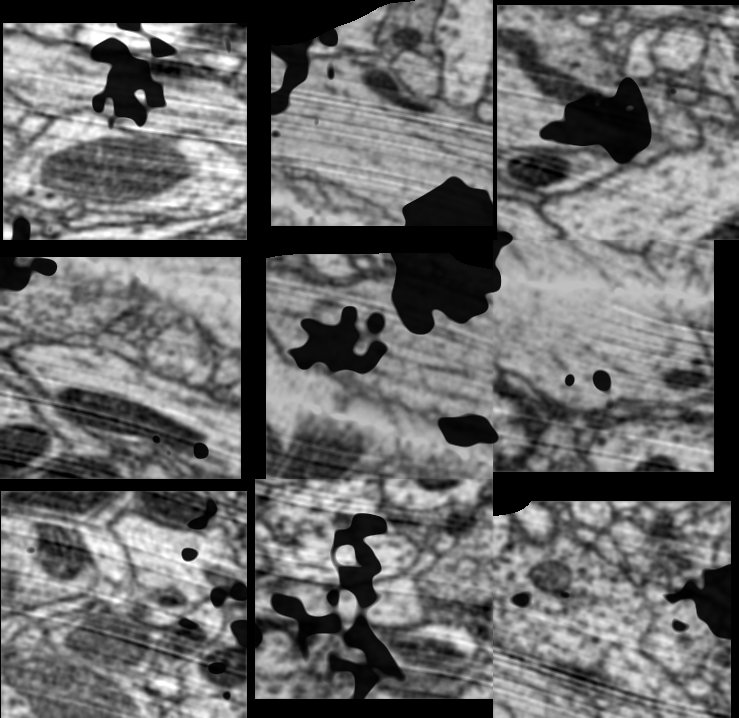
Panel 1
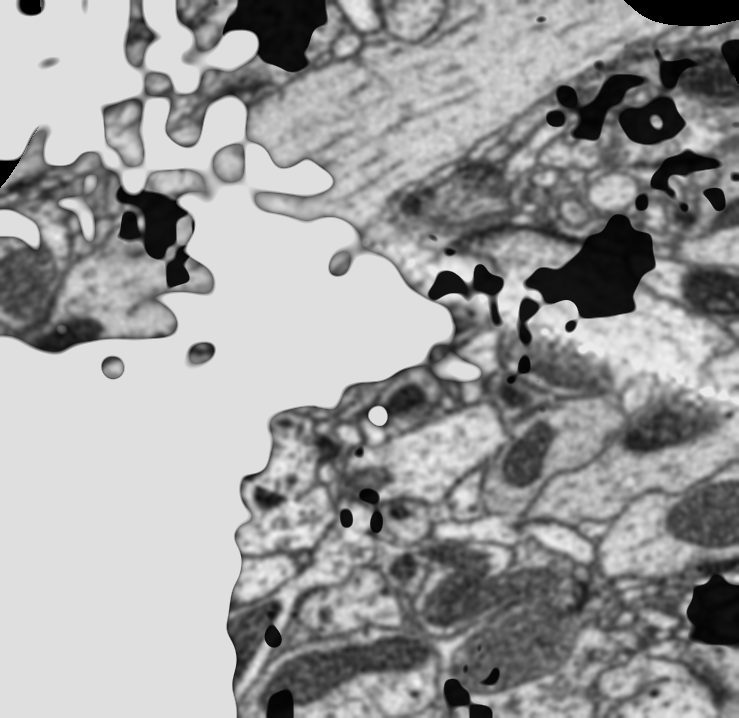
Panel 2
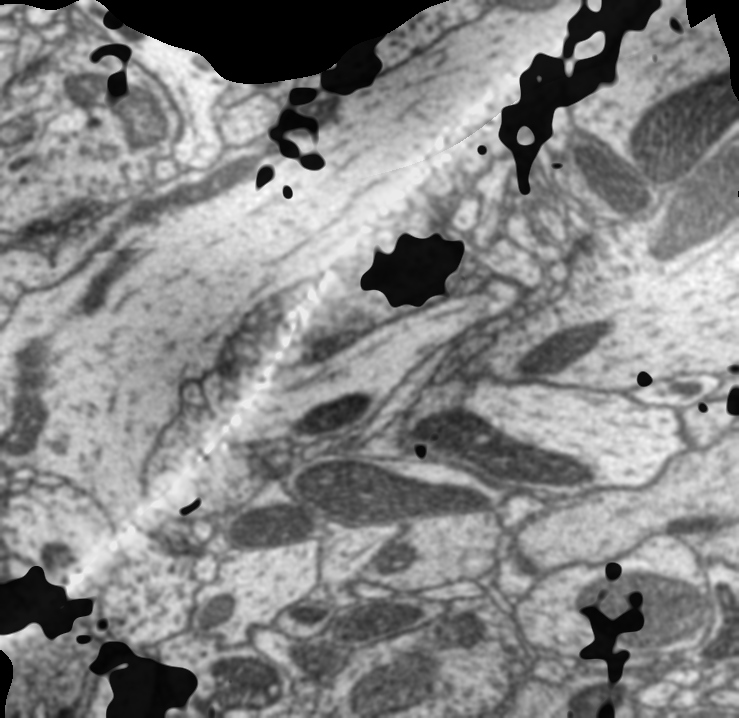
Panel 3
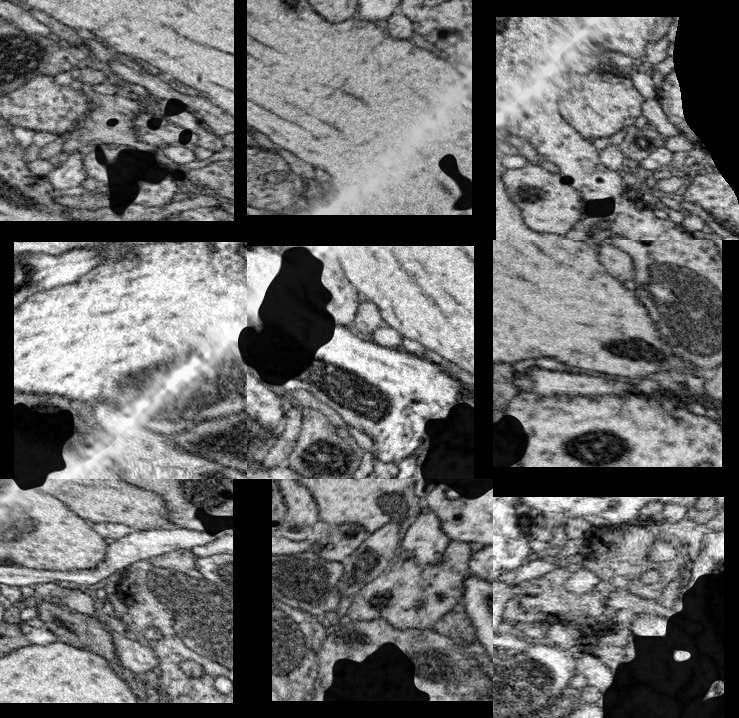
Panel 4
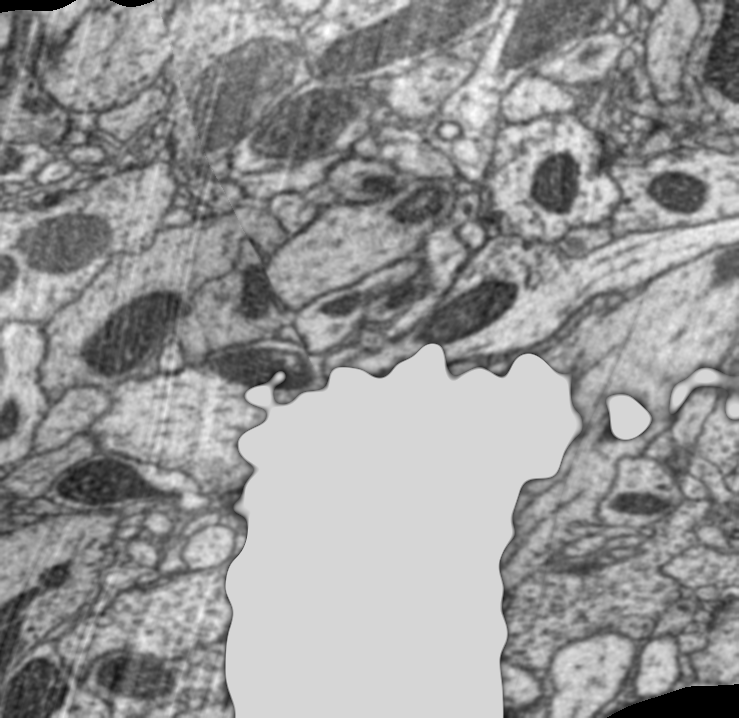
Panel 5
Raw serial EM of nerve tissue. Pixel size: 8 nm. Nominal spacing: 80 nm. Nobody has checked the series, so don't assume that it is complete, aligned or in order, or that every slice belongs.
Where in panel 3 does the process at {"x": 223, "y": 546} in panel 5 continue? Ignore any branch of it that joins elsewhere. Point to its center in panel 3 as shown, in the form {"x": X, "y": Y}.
{"x": 509, "y": 259}

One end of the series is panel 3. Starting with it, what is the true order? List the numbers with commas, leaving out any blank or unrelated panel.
3, 1, 4, 2, 5

